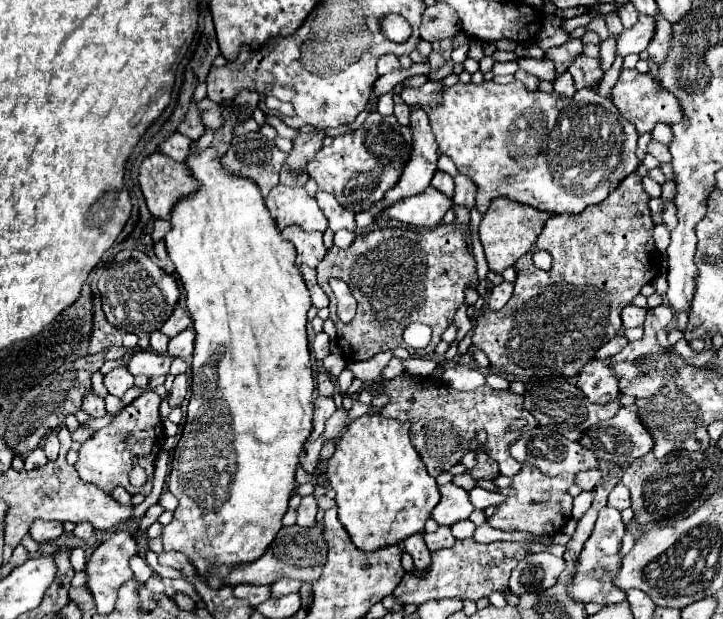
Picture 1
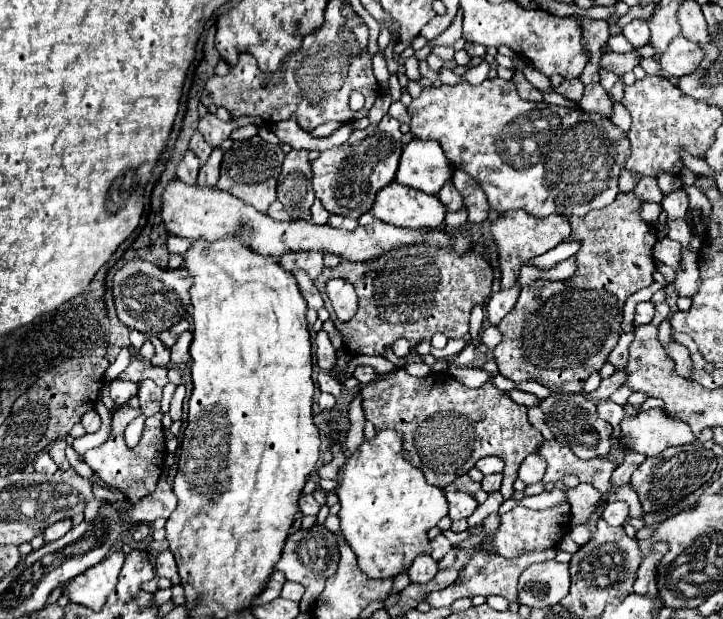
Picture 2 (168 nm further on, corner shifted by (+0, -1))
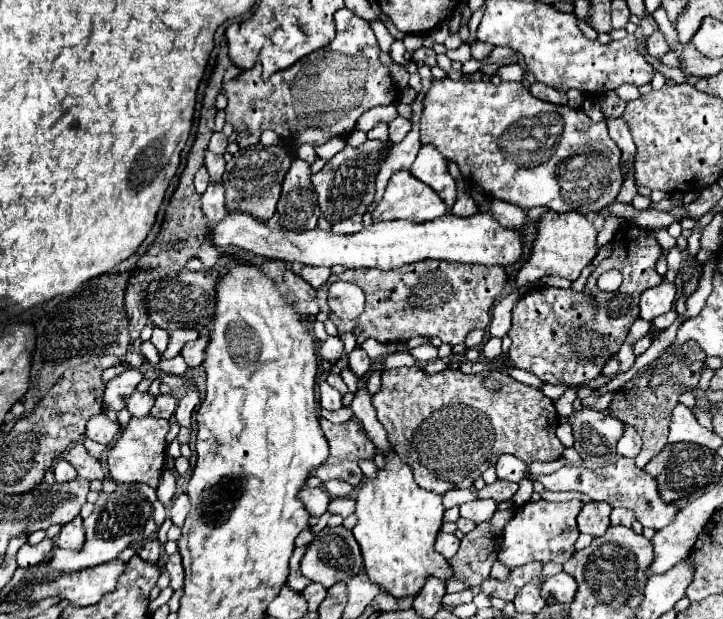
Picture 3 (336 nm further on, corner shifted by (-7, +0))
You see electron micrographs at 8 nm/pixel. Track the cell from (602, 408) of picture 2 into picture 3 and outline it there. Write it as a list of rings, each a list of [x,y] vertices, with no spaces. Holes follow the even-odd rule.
[[[624,424],[624,436],[618,440],[618,454],[634,458],[640,452],[640,446],[642,446],[642,440],[636,434],[636,430],[630,424]]]

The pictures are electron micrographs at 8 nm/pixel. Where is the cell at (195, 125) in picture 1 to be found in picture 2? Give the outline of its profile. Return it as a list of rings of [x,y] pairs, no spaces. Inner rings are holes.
[[[199,131],[193,135],[193,139],[191,139],[191,143],[189,143],[189,149],[199,157],[201,163],[205,163],[205,161],[209,159],[211,151],[213,151],[213,147],[209,147],[209,145],[205,143],[205,139],[203,139],[203,135],[201,135]]]

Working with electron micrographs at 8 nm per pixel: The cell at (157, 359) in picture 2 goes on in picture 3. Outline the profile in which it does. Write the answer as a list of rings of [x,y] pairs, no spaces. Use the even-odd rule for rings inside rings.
[[[178,354],[176,358],[172,358],[172,360],[166,360],[166,358],[162,358],[160,360],[160,364],[158,364],[158,368],[160,368],[160,372],[164,372],[164,374],[176,374],[176,376],[182,376],[184,372],[186,372],[186,362],[184,362],[184,358]]]

